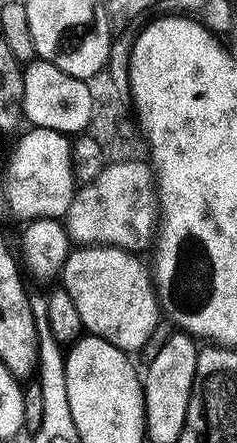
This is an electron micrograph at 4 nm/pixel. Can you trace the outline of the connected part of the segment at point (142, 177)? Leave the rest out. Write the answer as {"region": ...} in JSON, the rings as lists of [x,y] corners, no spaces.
{"region":[[[133,159],[126,163],[110,162],[95,181],[84,184],[74,194],[69,212],[63,217],[63,224],[74,244],[122,247],[134,253],[145,253],[148,247],[150,250],[154,246],[155,232],[159,227],[159,191],[155,186],[154,168],[145,163],[136,163]]]}

